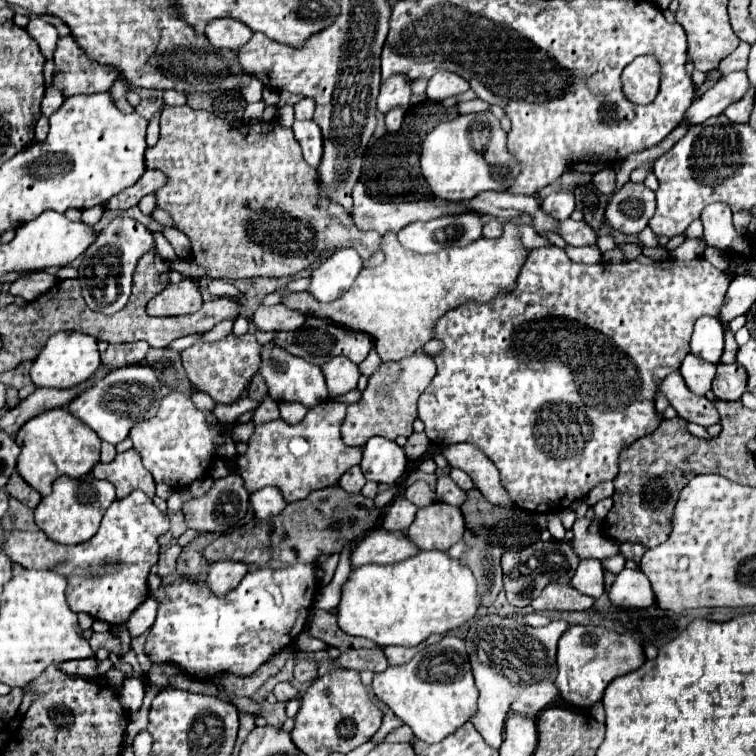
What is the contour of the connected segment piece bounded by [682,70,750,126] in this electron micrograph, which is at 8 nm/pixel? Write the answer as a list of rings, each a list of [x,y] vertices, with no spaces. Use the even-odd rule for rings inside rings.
[[[744,70],[722,76],[716,82],[716,86],[712,86],[704,96],[700,96],[690,104],[690,108],[686,110],[686,116],[682,118],[682,124],[694,126],[694,124],[702,124],[712,116],[722,114],[732,102],[738,102],[748,88],[750,88],[750,82]]]

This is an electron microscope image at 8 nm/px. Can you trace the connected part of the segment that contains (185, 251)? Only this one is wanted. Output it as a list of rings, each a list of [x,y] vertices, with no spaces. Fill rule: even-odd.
[[[164,226],[164,236],[174,246],[176,256],[180,256],[180,258],[188,258],[190,256],[190,240],[188,240],[188,236],[184,232],[180,232],[176,228],[170,228],[170,226]]]

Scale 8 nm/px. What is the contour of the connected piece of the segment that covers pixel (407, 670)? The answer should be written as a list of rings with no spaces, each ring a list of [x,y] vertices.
[[[444,636],[438,644],[426,646],[410,662],[402,666],[388,666],[384,672],[374,674],[374,694],[402,718],[422,742],[436,744],[454,734],[460,724],[472,720],[478,710],[478,690],[474,684],[470,660],[462,638]]]

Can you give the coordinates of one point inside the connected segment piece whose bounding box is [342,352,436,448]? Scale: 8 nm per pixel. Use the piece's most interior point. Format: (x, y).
(387, 408)

